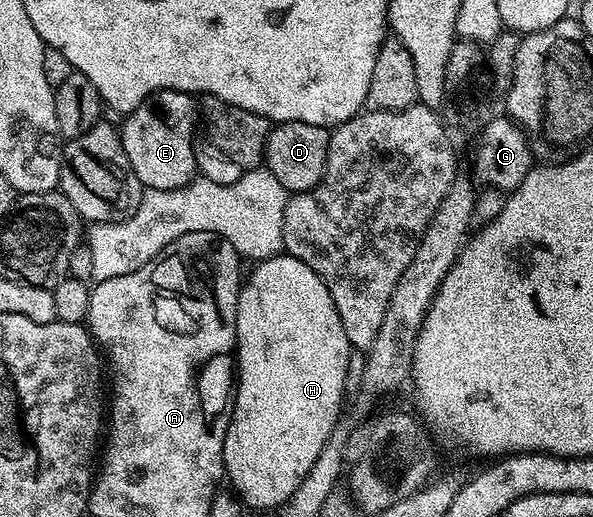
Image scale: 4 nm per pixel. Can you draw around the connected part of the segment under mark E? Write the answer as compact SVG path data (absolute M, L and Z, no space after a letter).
M161 91L155 93L154 96L143 101L141 106L137 106L132 112L126 113L124 124L121 124L121 135L123 137L123 149L125 150L125 158L129 158L129 166L133 166L133 174L137 174L137 178L143 183L144 189L150 190L156 188L157 190L173 190L180 188L186 184L190 184L192 180L196 179L197 172L195 172L195 144L191 141L191 135L195 132L195 104L190 95L186 92L169 92Z

